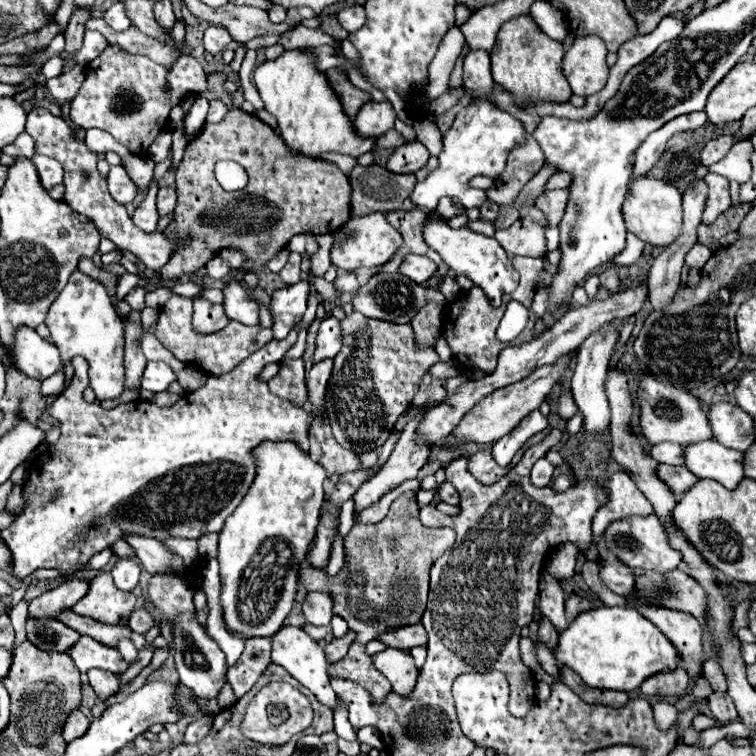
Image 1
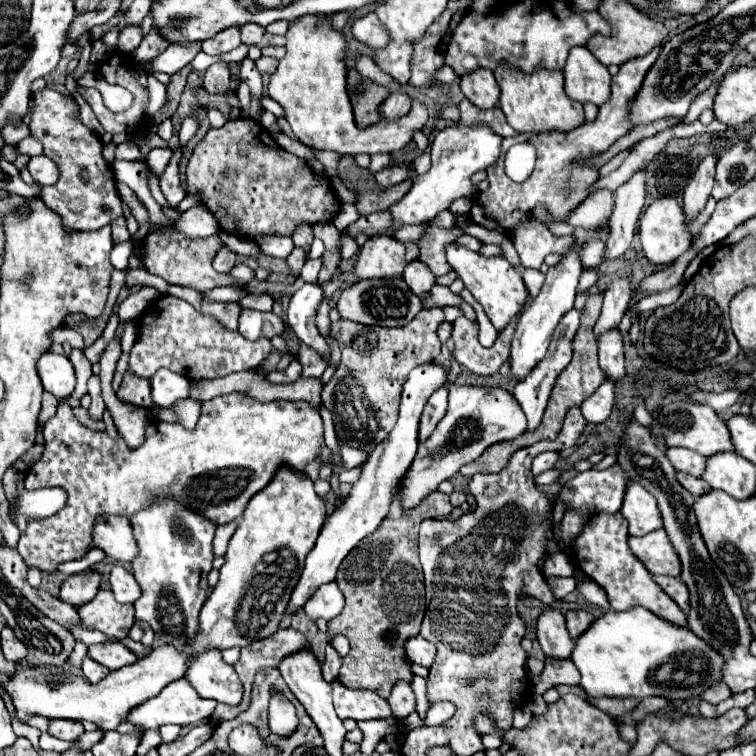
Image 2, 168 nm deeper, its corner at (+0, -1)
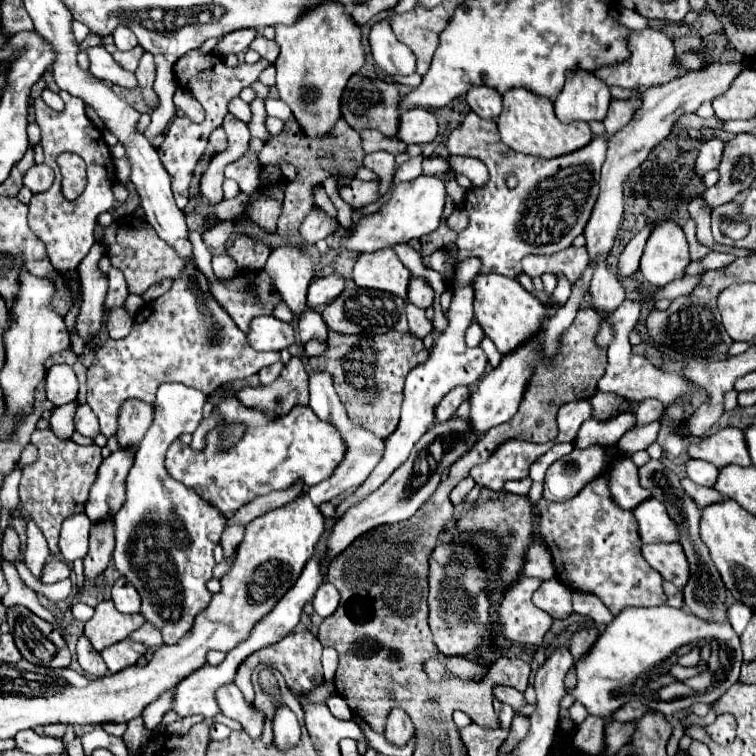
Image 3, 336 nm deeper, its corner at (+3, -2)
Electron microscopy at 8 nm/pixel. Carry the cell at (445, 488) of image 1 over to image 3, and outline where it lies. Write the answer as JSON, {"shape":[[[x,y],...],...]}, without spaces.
{"shape":[[[471,477],[463,479],[463,481],[451,491],[451,503],[453,503],[453,505],[459,505],[459,503],[465,499],[465,495],[467,495],[473,487],[475,487],[475,481],[473,481]]]}

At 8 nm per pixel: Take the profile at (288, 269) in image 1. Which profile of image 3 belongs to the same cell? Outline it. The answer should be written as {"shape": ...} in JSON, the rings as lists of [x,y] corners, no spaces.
{"shape":[[[311,211],[309,217],[303,221],[299,233],[301,233],[301,239],[305,245],[309,243],[315,243],[319,239],[325,239],[327,233],[335,231],[337,229],[337,221],[331,219],[329,215],[323,215],[323,213],[317,213],[317,211]]]}

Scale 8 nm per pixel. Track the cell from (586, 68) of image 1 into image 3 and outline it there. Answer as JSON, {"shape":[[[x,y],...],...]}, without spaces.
{"shape":[[[569,73],[563,91],[555,99],[555,113],[563,123],[603,121],[611,101],[609,87],[593,73]]]}

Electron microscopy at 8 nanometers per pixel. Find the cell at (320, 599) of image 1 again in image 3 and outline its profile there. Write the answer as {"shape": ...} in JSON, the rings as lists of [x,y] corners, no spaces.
{"shape":[[[325,583],[325,585],[319,587],[319,591],[315,593],[311,603],[313,603],[313,609],[315,609],[317,615],[329,617],[339,605],[339,593],[331,583]]]}

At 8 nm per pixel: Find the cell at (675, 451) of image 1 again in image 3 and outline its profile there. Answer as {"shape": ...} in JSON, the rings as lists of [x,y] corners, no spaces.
{"shape":[[[689,459],[685,463],[685,471],[687,471],[687,477],[699,485],[705,485],[705,487],[713,487],[715,483],[715,477],[717,477],[717,467],[715,465],[709,465],[707,461],[701,461],[701,459]]]}

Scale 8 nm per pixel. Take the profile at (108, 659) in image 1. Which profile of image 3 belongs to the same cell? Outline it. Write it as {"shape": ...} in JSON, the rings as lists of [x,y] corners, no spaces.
{"shape":[[[125,639],[125,641],[119,641],[117,645],[109,645],[109,649],[103,649],[101,657],[107,663],[109,671],[117,673],[129,665],[135,665],[143,653],[147,653],[145,645],[135,643],[131,639]]]}

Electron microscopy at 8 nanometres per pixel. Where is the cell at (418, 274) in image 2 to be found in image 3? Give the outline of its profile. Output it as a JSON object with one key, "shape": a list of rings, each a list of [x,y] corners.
{"shape":[[[411,277],[411,281],[409,281],[409,293],[407,293],[407,301],[409,303],[425,309],[425,307],[429,307],[433,303],[433,297],[435,297],[435,293],[433,293],[433,289],[431,289],[431,285],[429,285],[427,279],[423,279],[423,277]]]}

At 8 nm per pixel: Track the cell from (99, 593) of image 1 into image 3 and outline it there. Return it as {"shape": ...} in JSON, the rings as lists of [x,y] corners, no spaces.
{"shape":[[[101,601],[95,607],[95,615],[85,623],[83,635],[89,637],[97,651],[101,651],[117,641],[127,639],[129,633],[139,629],[143,623],[145,619],[139,613],[125,615],[115,609],[113,601]]]}

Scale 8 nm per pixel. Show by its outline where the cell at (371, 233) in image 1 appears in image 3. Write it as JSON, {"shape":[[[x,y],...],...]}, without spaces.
{"shape":[[[379,249],[377,253],[361,253],[353,267],[353,281],[357,287],[371,287],[407,295],[407,283],[411,279],[409,269],[401,263],[393,249]]]}

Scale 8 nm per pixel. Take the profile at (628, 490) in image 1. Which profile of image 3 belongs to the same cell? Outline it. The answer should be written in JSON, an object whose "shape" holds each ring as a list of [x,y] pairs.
{"shape":[[[651,497],[649,501],[641,501],[633,515],[639,523],[639,537],[643,543],[659,543],[659,541],[677,541],[677,525],[667,515],[667,509],[661,501]]]}

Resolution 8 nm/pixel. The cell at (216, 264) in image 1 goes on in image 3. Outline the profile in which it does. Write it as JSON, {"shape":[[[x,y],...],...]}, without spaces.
{"shape":[[[217,255],[217,257],[213,257],[213,271],[215,271],[217,277],[229,279],[229,277],[237,275],[239,267],[237,267],[237,263],[229,255]]]}

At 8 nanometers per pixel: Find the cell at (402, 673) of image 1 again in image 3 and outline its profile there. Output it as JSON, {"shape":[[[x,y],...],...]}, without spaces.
{"shape":[[[391,709],[387,717],[387,727],[385,727],[385,737],[393,745],[405,745],[407,739],[413,735],[415,727],[411,723],[411,717],[403,709]]]}

